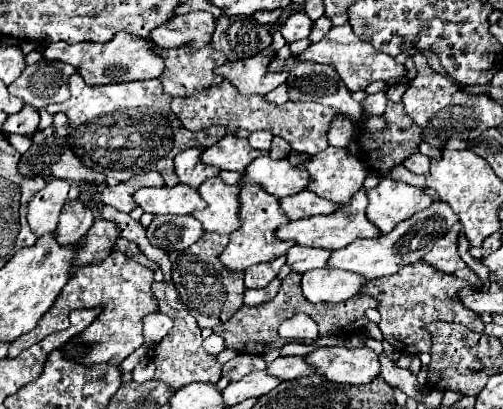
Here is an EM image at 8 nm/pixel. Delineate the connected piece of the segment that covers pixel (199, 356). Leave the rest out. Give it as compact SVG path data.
M153 282L153 296L159 304L159 310L163 314L167 314L175 324L171 328L171 332L159 342L155 344L155 356L153 356L153 364L155 364L155 376L153 380L165 382L171 388L179 390L183 388L187 382L205 382L205 384L215 384L221 378L221 364L215 360L215 356L207 354L201 348L201 328L197 326L195 318L189 314L189 310L181 304L179 294L175 290L175 286L171 282Z

